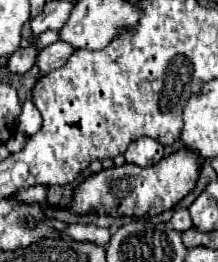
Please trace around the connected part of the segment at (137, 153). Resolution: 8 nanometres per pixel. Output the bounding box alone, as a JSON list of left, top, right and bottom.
[125,137,165,167]

